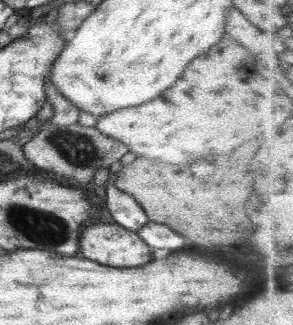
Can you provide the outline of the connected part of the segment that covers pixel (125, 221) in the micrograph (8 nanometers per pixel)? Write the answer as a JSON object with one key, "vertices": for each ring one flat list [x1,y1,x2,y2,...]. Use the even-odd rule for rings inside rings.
{"vertices":[[110,172,104,184,104,206,115,224,125,230,136,232,143,222,147,222,147,218,139,208,139,204,129,194,121,192,114,185,116,178,117,176]]}

